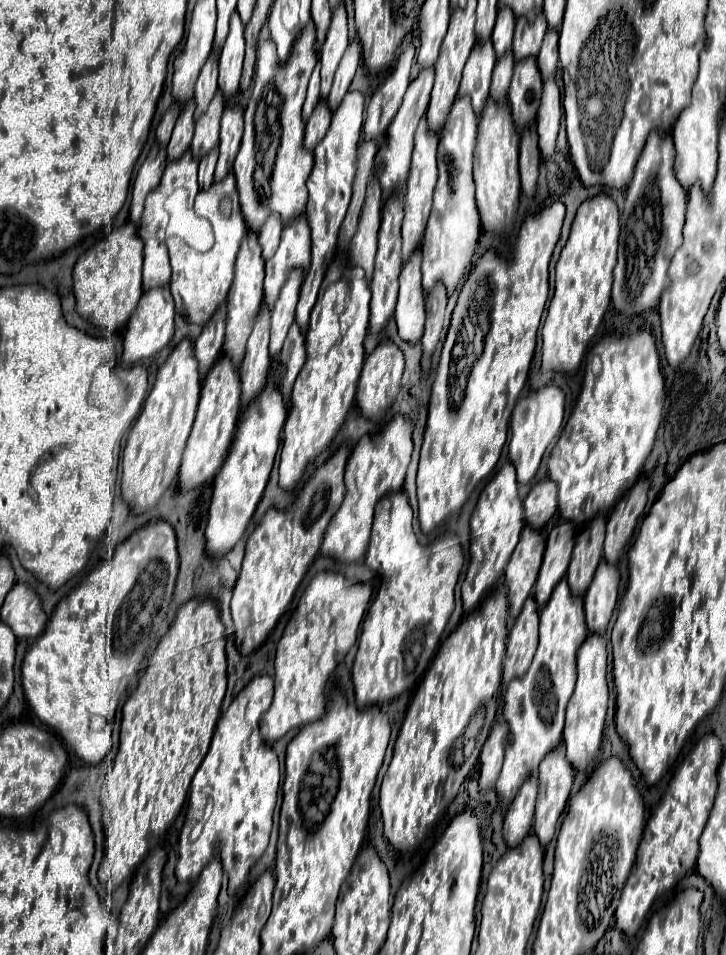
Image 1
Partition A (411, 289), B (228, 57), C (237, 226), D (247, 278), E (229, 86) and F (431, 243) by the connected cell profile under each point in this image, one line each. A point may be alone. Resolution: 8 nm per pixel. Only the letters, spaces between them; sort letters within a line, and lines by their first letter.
A
B E
C
D
F

